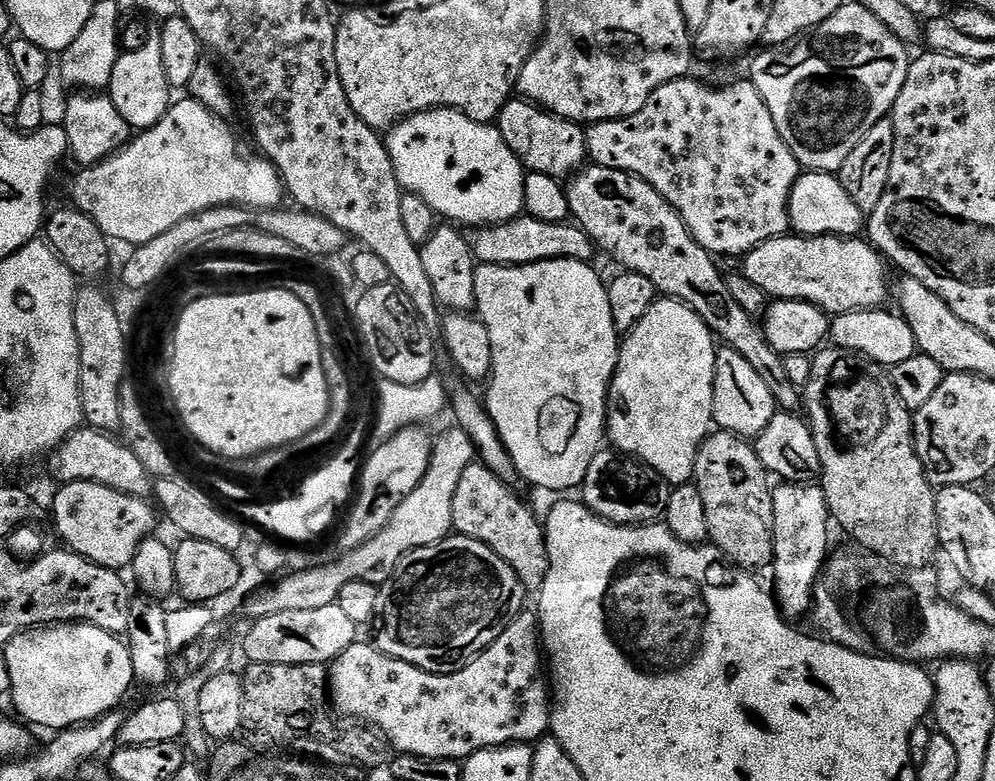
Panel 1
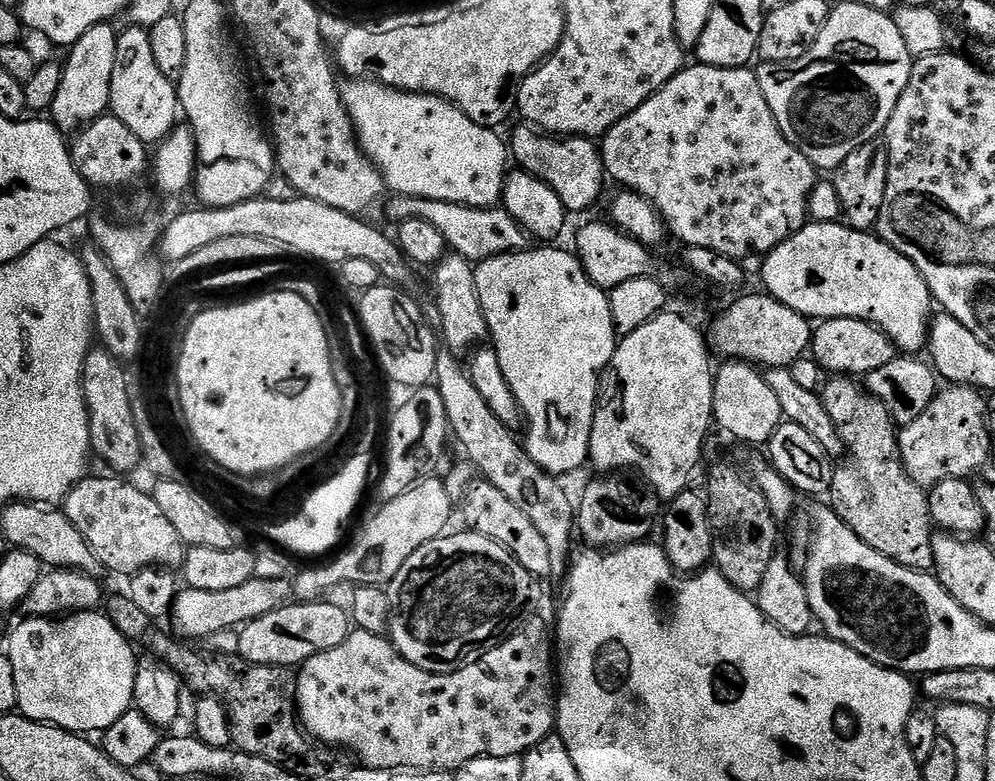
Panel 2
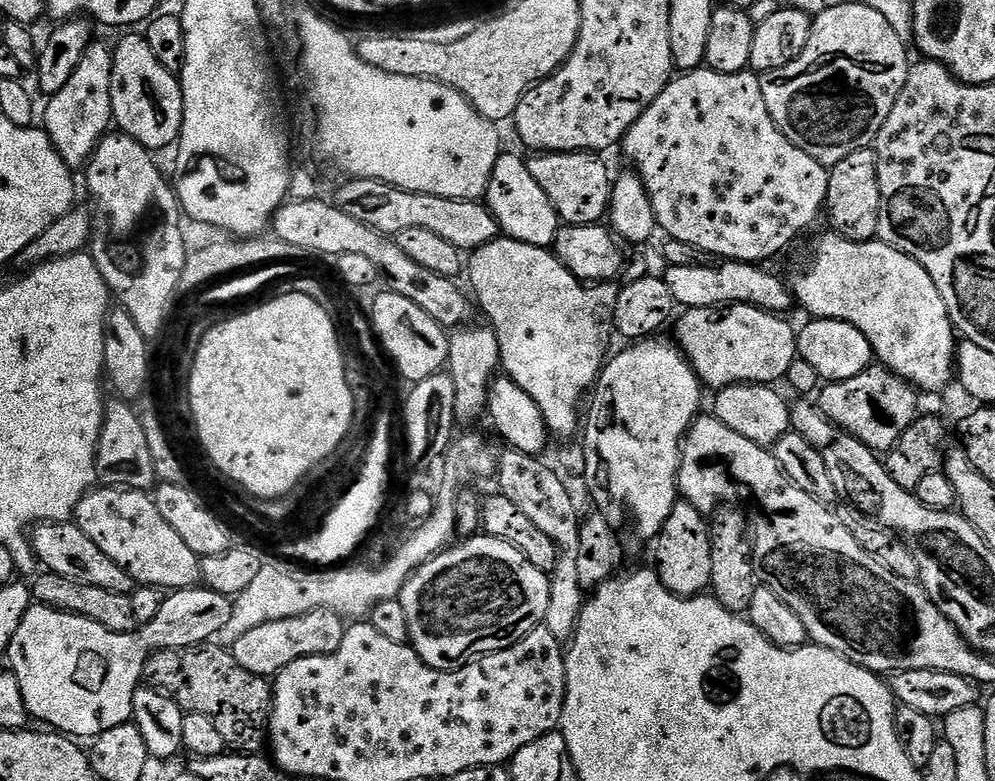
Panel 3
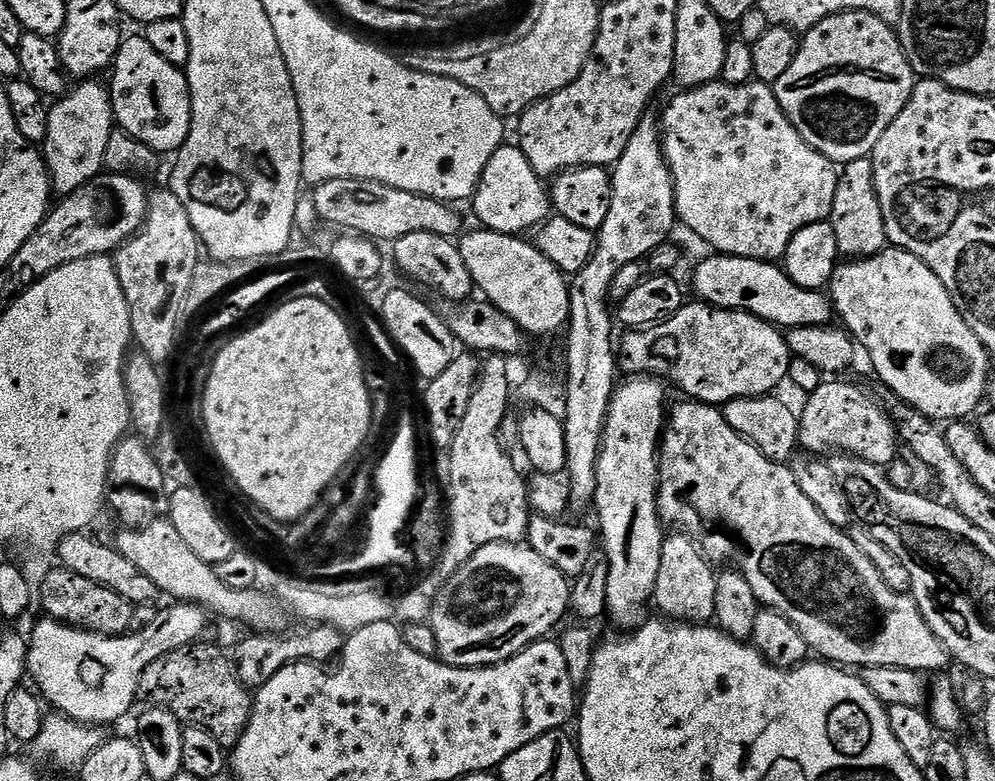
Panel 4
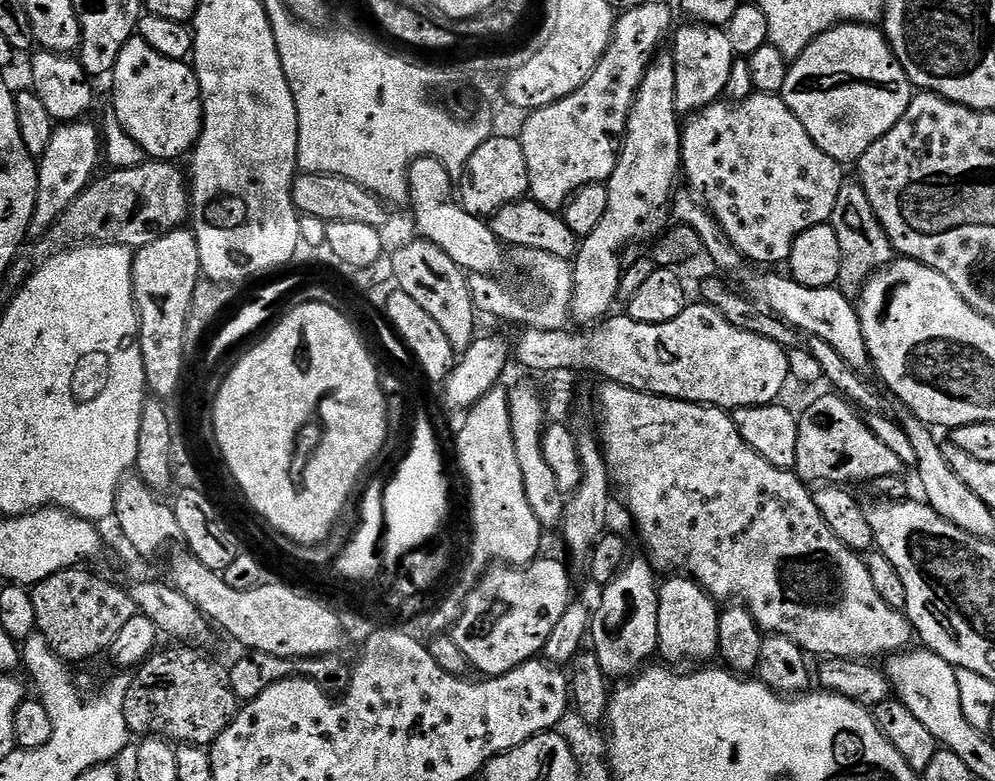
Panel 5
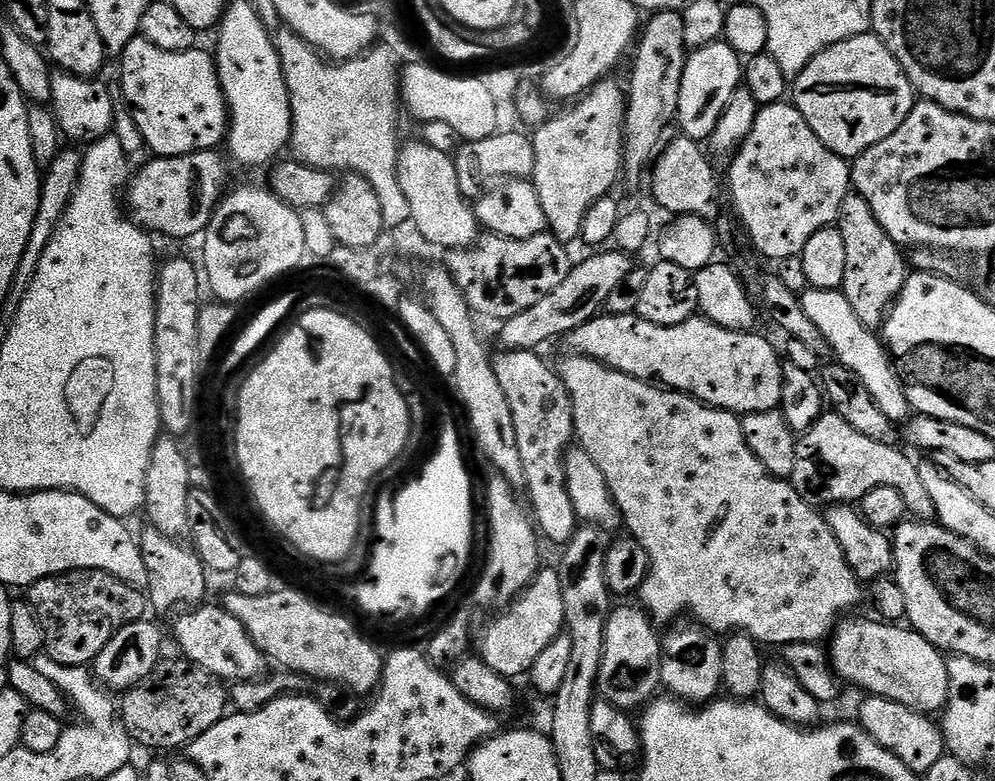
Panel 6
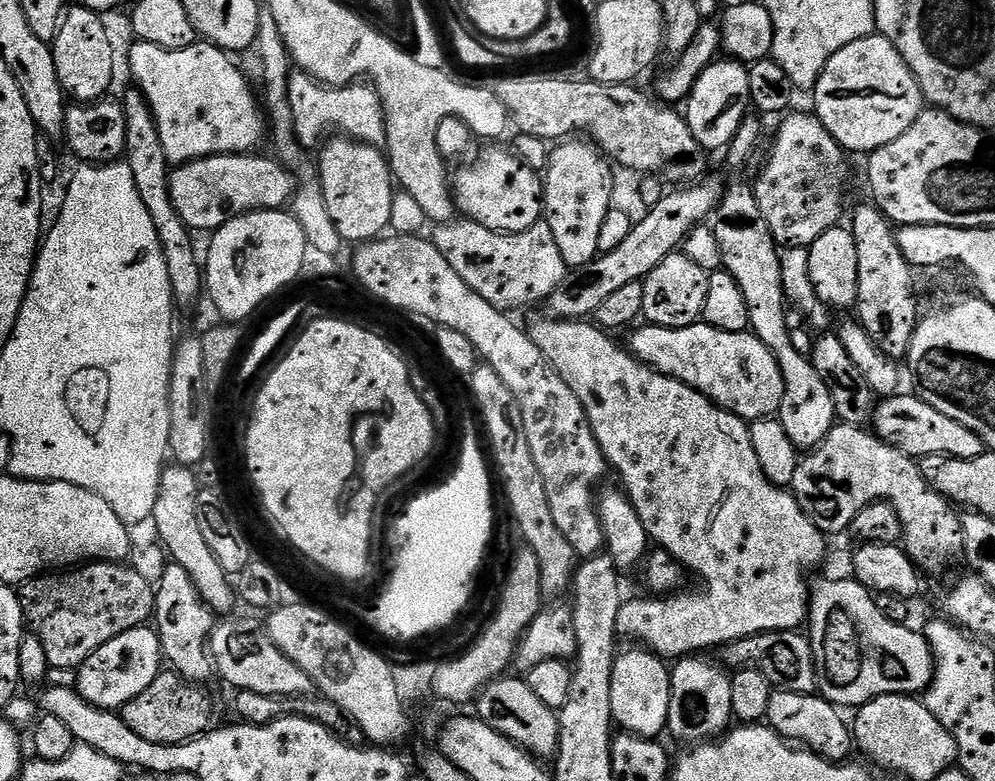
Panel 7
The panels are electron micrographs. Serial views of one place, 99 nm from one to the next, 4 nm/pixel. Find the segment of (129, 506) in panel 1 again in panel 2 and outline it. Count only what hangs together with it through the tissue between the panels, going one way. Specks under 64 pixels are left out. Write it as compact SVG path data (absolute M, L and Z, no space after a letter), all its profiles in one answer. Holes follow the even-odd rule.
M112 474L92 475L85 475L84 479L72 487L62 502L62 511L66 518L70 518L70 522L74 522L78 534L86 538L101 569L121 572L124 578L132 577L143 568L179 569L184 562L185 542L178 530L174 530L173 524L166 519L166 514L162 514L151 491L143 492L142 489L127 484L124 481L127 479Z

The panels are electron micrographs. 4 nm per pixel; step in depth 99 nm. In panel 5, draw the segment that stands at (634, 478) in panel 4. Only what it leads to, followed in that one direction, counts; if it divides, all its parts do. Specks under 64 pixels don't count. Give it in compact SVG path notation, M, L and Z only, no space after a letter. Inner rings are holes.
M643 555L627 561L618 575L610 583L603 585L600 605L592 612L592 627L590 629L590 648L596 653L598 663L609 678L630 678L649 663L651 656L657 655L658 642L658 580L654 569Z

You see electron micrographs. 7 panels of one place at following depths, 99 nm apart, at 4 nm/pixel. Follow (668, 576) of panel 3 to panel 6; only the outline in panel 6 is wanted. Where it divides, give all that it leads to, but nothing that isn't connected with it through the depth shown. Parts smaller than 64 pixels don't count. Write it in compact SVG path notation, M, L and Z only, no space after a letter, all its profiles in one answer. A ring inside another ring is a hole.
M691 626L665 635L660 653L660 679L673 697L692 706L703 706L719 697L722 692L722 658L724 645L707 628Z

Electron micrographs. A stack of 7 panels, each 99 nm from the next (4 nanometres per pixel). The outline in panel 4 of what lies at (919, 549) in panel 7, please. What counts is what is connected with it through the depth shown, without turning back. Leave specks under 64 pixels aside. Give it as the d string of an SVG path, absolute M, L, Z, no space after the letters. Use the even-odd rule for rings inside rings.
M843 379L822 382L818 390L807 393L804 412L799 413L799 447L808 454L843 454L857 456L871 464L887 466L897 459L896 424L884 411L875 395L863 392L856 384L843 384Z

